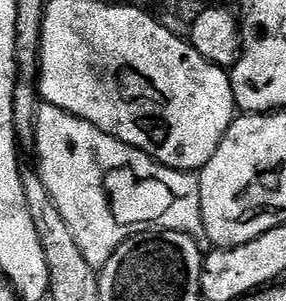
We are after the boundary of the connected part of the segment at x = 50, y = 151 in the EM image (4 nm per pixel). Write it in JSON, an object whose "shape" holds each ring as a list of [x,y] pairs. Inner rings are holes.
{"shape":[[[41,103],[40,112],[36,115],[36,142],[34,150],[38,152],[38,171],[44,185],[50,190],[55,204],[62,212],[62,218],[74,230],[82,254],[88,256],[93,268],[99,270],[104,263],[122,246],[129,236],[143,234],[149,230],[178,230],[191,236],[204,236],[204,223],[200,209],[200,178],[190,172],[179,172],[159,164],[158,161],[138,151],[134,146],[98,130],[89,120],[72,116],[66,110],[56,108],[53,104]],[[112,172],[120,172],[120,220],[112,209],[112,200],[108,197],[108,179]]]}

